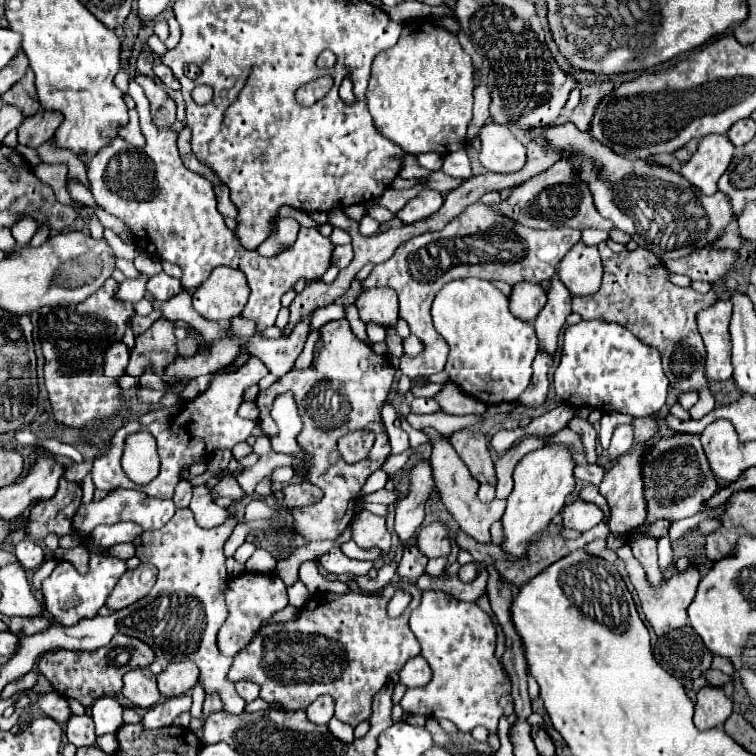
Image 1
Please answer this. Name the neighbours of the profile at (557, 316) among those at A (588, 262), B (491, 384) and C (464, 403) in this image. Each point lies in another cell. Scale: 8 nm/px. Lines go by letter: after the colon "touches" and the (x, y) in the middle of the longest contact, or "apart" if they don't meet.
A: touches (564, 284)
B: touches (536, 335)
C: apart

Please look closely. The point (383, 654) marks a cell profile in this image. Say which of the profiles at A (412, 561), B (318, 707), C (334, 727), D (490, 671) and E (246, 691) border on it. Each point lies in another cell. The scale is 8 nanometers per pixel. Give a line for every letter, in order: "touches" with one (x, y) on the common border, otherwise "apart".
A: touches (405, 580)
B: touches (322, 695)
C: touches (344, 721)
D: touches (409, 624)
E: touches (251, 681)

